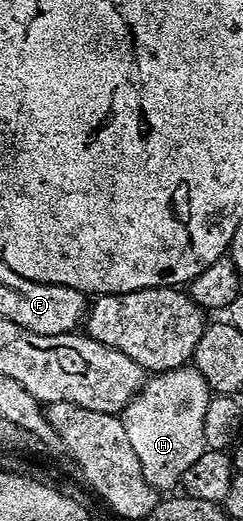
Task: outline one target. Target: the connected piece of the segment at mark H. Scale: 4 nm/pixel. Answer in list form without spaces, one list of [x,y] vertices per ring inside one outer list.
[[[182,367],[152,374],[142,384],[141,389],[129,400],[127,407],[122,409],[119,416],[123,427],[127,431],[127,443],[135,450],[135,456],[139,458],[139,467],[143,467],[143,475],[147,483],[158,491],[176,486],[181,480],[183,471],[199,459],[206,450],[204,441],[204,416],[207,412],[207,405],[211,398],[209,380],[201,374],[196,367]]]

